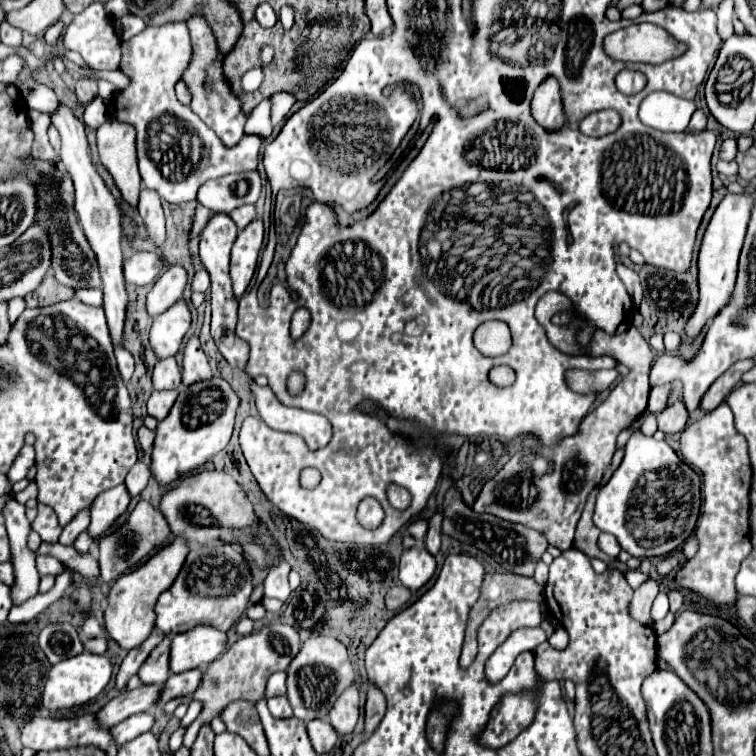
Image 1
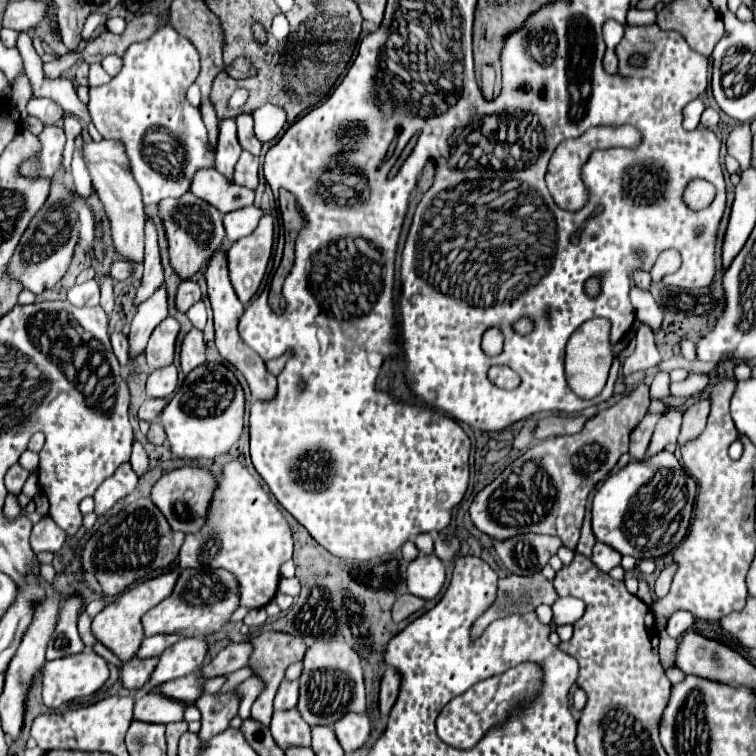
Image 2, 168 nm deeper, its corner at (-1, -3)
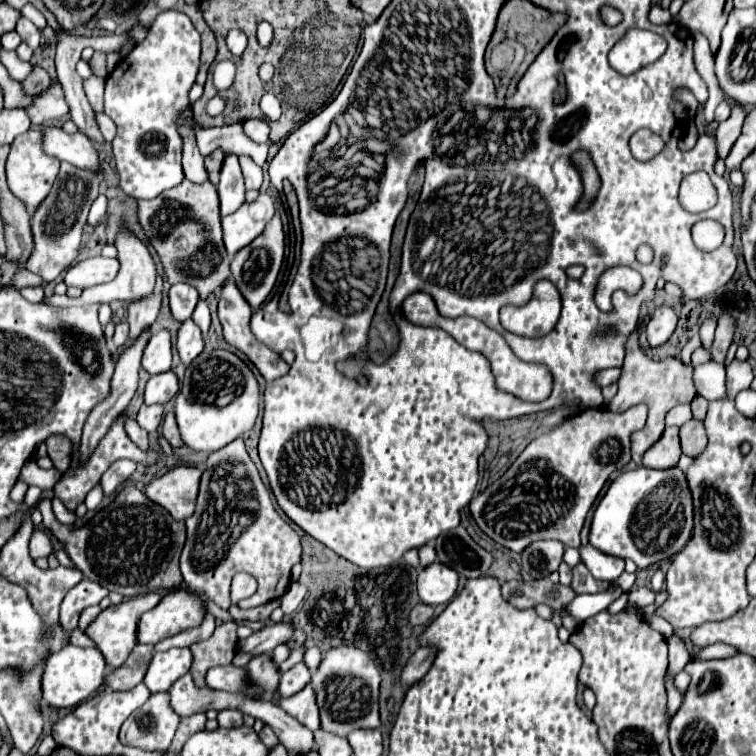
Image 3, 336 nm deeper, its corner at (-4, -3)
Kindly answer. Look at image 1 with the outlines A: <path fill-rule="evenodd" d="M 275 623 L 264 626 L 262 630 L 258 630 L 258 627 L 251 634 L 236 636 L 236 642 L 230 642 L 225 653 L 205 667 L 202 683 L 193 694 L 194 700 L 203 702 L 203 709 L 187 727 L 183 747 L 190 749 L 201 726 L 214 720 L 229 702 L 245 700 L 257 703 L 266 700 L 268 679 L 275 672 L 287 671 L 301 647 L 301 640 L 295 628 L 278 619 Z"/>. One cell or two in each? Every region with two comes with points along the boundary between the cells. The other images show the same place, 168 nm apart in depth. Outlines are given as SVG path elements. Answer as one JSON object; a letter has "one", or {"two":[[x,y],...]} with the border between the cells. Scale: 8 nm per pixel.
{"A":"one"}

